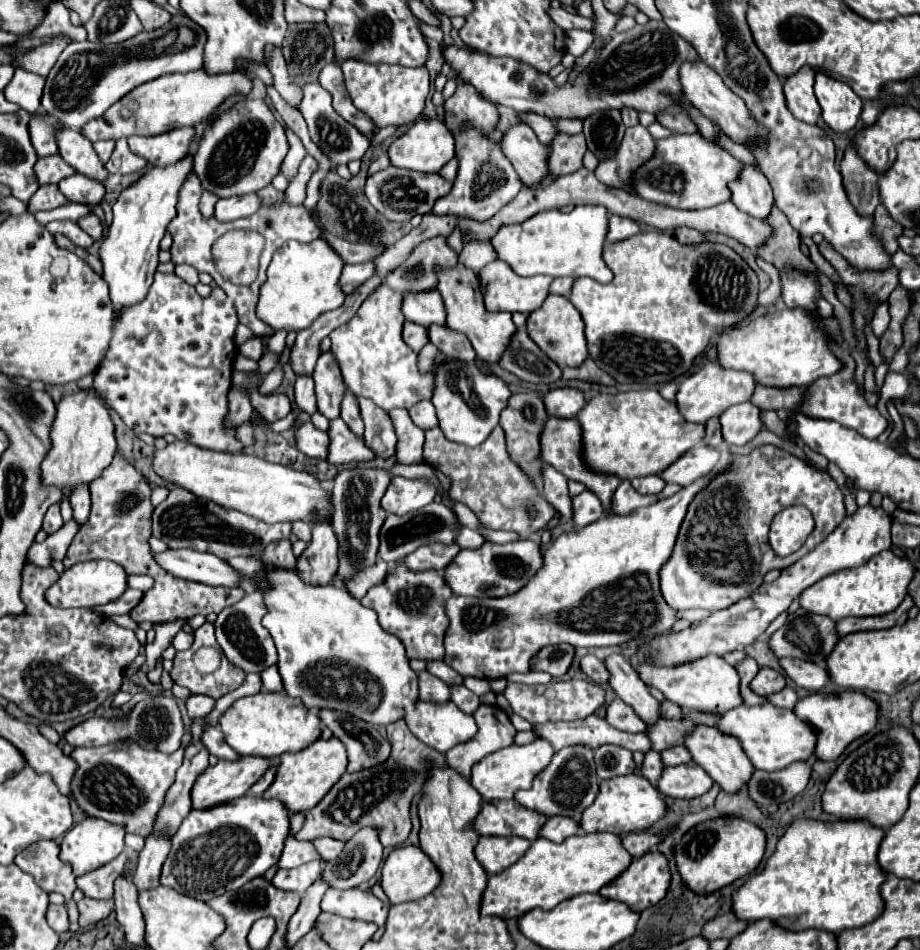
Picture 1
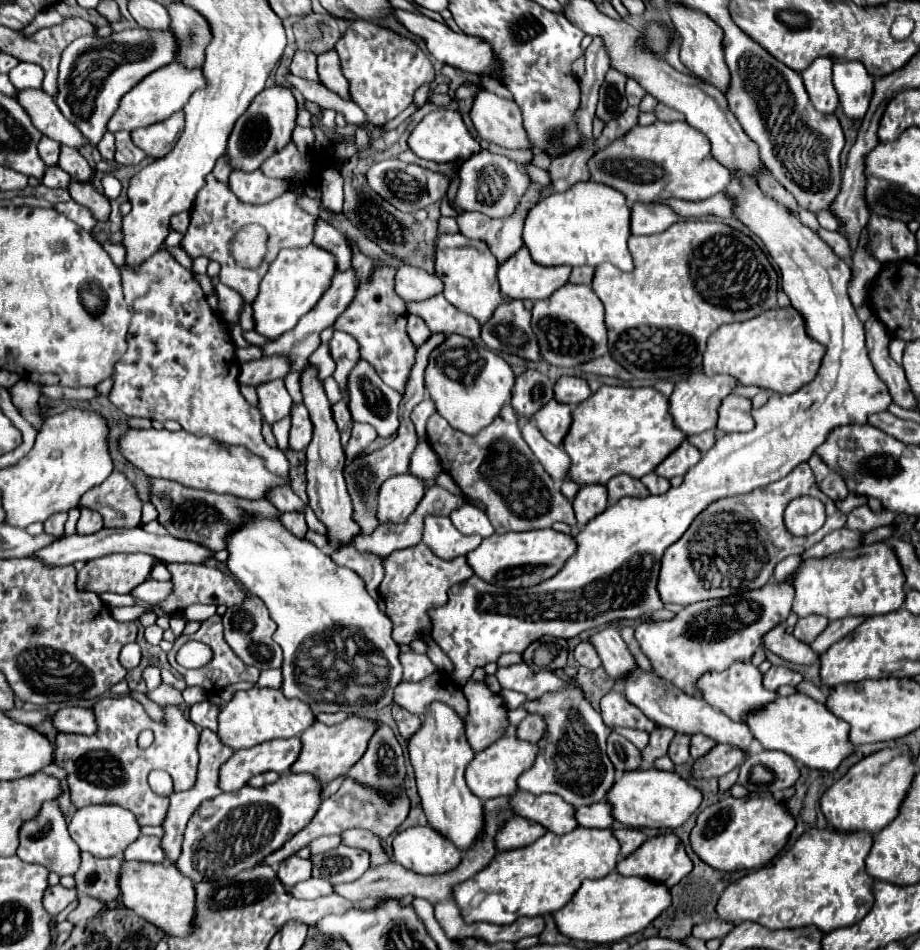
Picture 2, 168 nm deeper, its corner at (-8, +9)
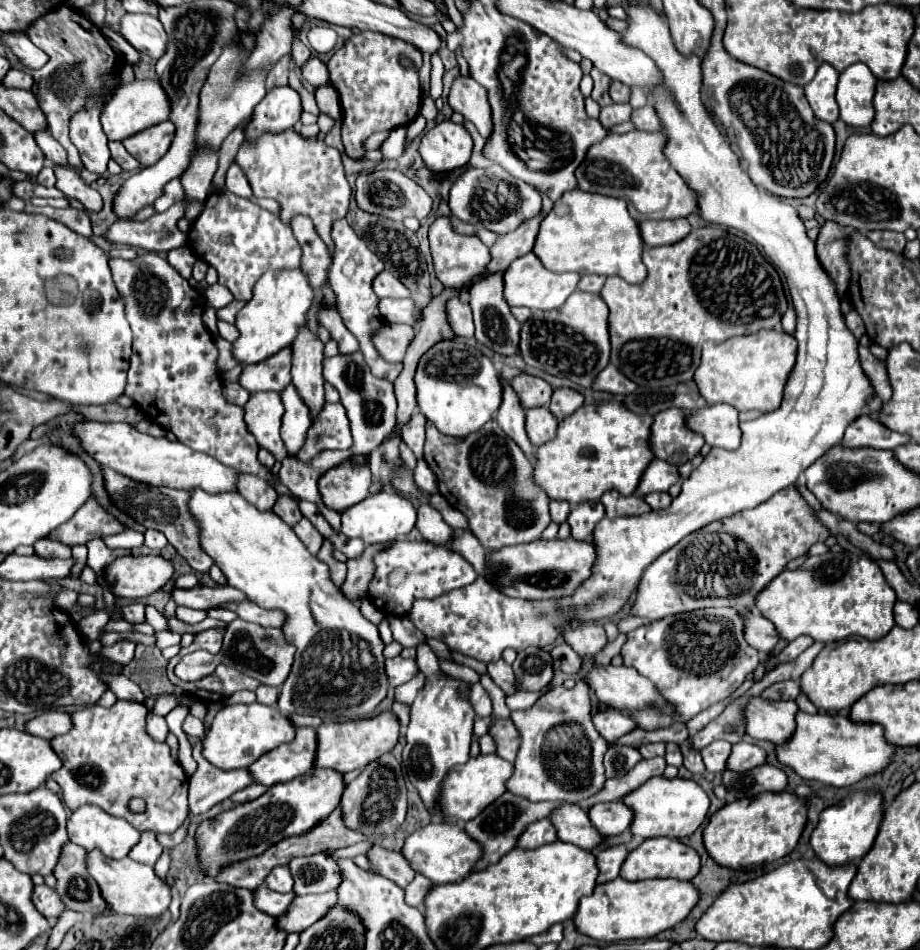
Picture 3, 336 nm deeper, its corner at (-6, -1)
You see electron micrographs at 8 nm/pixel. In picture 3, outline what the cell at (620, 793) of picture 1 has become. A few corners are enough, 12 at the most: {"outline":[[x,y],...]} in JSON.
{"outline":[[653,777],[625,795],[629,831],[687,837],[709,797],[693,779]]}

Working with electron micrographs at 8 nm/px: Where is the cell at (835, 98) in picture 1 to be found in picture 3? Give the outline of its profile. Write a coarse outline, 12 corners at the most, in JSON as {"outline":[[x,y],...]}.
{"outline":[[865,63],[839,75],[841,121],[869,127],[875,117],[873,79]]}

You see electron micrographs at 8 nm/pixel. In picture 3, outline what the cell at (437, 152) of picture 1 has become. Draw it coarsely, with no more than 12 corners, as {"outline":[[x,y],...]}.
{"outline":[[441,121],[423,133],[419,155],[431,171],[469,163],[473,139]]}

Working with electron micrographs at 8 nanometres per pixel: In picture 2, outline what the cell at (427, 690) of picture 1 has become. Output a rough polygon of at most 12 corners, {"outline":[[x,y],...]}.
{"outline":[[401,653],[403,675],[411,681],[437,671],[427,655]]}

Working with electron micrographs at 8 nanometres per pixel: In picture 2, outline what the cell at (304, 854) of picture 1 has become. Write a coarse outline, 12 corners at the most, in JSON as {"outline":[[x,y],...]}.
{"outline":[[339,835],[319,837],[309,847],[311,853],[331,851],[341,843]]}

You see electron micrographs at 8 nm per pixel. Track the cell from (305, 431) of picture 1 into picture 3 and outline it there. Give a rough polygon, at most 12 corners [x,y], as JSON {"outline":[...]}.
{"outline":[[293,385],[281,393],[281,425],[289,455],[303,449],[311,427],[309,409]]}

